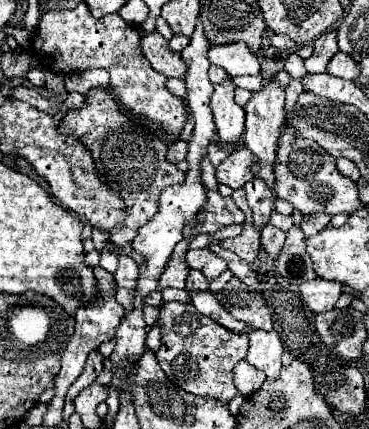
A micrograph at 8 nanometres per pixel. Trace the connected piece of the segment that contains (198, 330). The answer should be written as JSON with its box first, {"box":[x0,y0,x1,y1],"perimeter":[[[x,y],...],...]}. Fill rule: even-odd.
{"box":[155,302,249,404],"perimeter":[[[181,302],[163,304],[159,324],[163,328],[163,344],[155,356],[167,378],[191,394],[211,396],[223,404],[229,404],[239,394],[233,384],[233,368],[237,362],[245,360],[249,336],[227,332],[227,328],[221,324],[215,324],[203,314],[197,314],[193,304]],[[179,360],[183,360],[183,364],[177,364]]]}

